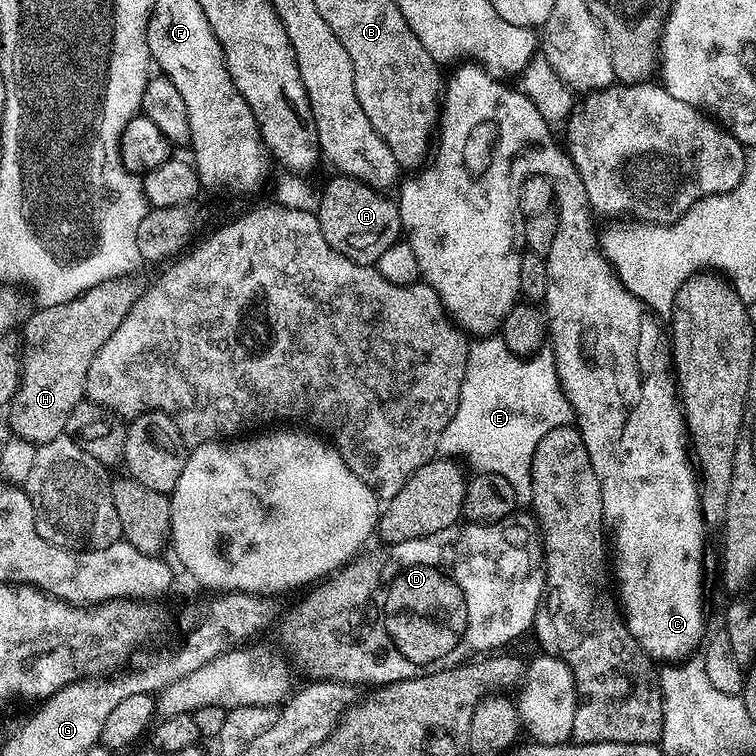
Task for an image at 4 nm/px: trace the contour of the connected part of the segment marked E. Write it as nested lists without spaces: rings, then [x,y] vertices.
[[[488,334],[483,338],[473,339],[468,345],[466,378],[462,378],[462,394],[458,398],[458,410],[454,410],[454,418],[450,418],[450,426],[446,426],[446,430],[442,430],[439,455],[444,458],[461,458],[460,456],[466,456],[472,460],[476,472],[502,474],[502,478],[506,478],[506,482],[510,482],[510,486],[514,486],[517,505],[528,506],[531,505],[532,502],[532,459],[534,458],[536,447],[542,442],[542,438],[546,438],[546,434],[550,434],[555,428],[571,425],[573,420],[574,411],[572,404],[568,401],[563,386],[560,385],[560,378],[556,373],[556,359],[552,356],[551,351],[541,350],[537,352],[535,356],[521,358],[515,356],[515,354],[504,345],[499,335]]]

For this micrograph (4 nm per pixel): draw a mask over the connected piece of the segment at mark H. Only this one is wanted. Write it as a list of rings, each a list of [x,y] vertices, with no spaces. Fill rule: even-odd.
[[[129,274],[110,278],[106,282],[98,282],[98,286],[90,286],[82,294],[70,298],[70,302],[55,304],[49,308],[39,307],[22,326],[22,377],[20,389],[7,409],[6,419],[15,435],[35,446],[50,442],[54,438],[65,435],[66,418],[70,418],[70,410],[85,399],[84,387],[86,374],[90,371],[90,362],[94,362],[94,354],[102,350],[102,345],[122,326],[122,321],[130,310],[134,310],[134,302],[142,298],[146,280],[140,274]]]

